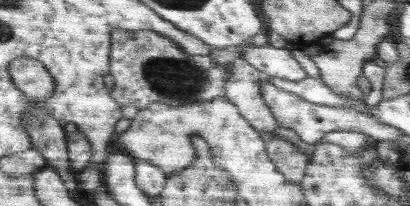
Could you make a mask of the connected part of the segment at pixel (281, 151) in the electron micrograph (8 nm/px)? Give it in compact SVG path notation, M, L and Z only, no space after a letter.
M260 132L259 135L266 142L267 151L274 161L275 167L283 172L283 175L287 176L292 183L300 182L309 162L309 157L303 152L303 149L270 132Z

